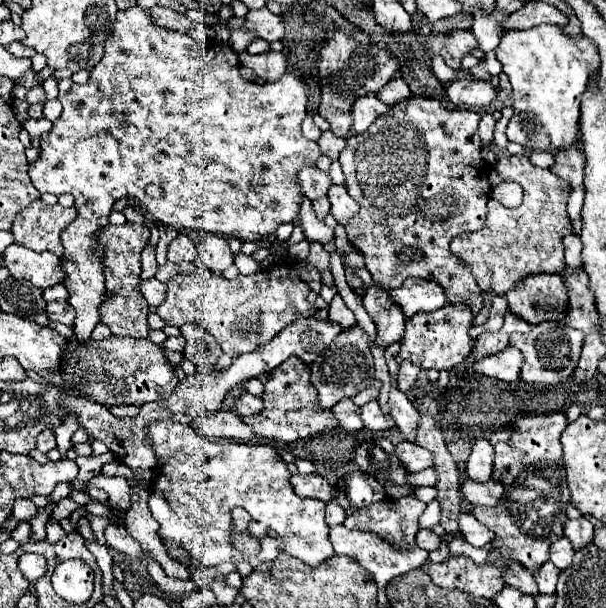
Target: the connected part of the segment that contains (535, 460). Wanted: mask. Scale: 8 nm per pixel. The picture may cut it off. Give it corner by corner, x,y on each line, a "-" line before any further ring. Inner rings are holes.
552,413
552,415
530,415
530,417
522,417
516,423
510,423
506,427
502,427
500,431
494,431
490,437
490,443
494,447
494,469
492,469
492,477
502,481
506,491
502,497
502,503
496,507
472,507
472,515
488,525
490,531
496,533
494,545
500,545
496,549
496,553
500,553
502,557
498,559
500,565
502,561
518,561
522,563
528,571
536,571
544,561
548,561
548,549
550,545
562,537
562,523
566,521
566,513
564,513
564,503
570,501
570,493
568,493
568,485
566,485
566,473
564,473
564,465
562,465
562,447
560,447
560,435
568,425
568,417
566,413

